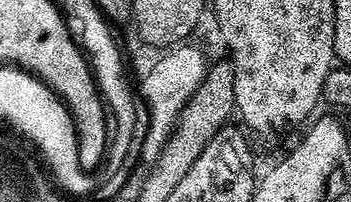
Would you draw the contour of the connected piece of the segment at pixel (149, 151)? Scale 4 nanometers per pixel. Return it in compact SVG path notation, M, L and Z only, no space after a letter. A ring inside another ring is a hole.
M182 44L161 55L164 57L155 62L142 82L140 96L142 100L144 98L150 112L148 128L142 144L142 156L148 164L154 163L159 157L182 108L206 77L208 61L206 62L201 50L192 45Z

